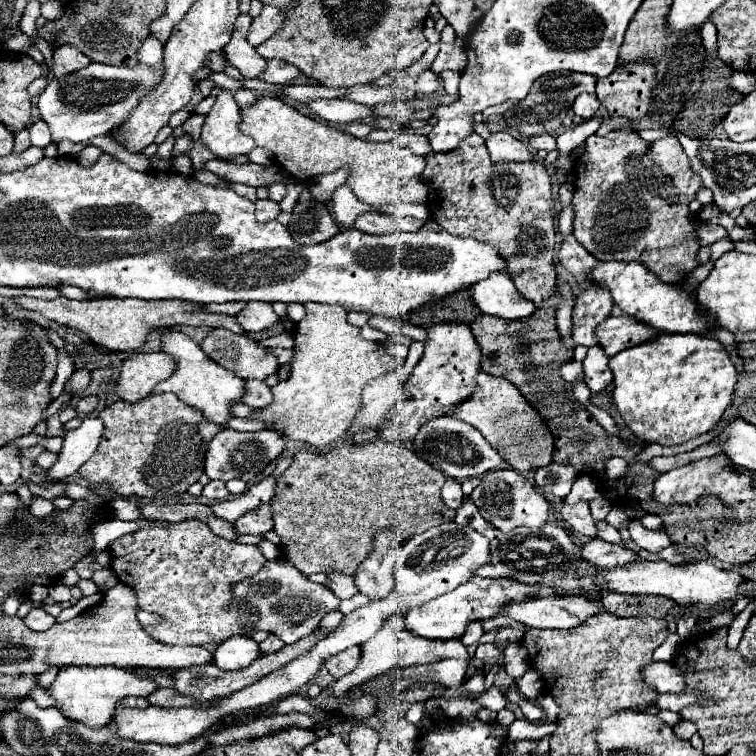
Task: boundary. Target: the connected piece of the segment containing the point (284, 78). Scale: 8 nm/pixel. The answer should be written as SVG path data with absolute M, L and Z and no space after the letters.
M272 59L272 61L268 61L264 73L258 79L268 81L268 83L280 83L280 85L284 85L284 83L288 83L288 81L300 77L300 75L302 73L294 65L290 65L286 61L280 61L280 59Z

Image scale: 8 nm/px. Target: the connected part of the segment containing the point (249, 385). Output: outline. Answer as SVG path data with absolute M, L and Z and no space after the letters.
M248 379L246 381L246 395L244 403L250 407L266 407L272 403L272 391L264 381Z

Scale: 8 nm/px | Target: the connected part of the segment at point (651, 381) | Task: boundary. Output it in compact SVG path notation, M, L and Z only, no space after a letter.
M656 333L656 341L648 345L636 345L636 349L624 349L610 359L610 369L614 373L614 403L626 421L626 425L646 443L658 445L680 445L706 431L710 431L726 411L732 401L734 383L738 371L730 361L728 351L718 339L706 335L668 335Z

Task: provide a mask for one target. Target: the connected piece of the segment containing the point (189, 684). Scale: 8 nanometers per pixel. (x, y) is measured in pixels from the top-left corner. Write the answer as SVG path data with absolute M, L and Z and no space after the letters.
M316 629L312 635L300 639L300 641L294 643L294 645L286 645L284 649L280 649L280 651L274 653L274 655L262 655L262 657L258 657L252 665L248 665L248 667L242 669L242 671L222 671L222 669L218 669L214 663L210 663L210 665L200 665L200 667L178 669L178 671L174 673L174 689L176 689L178 693L182 693L182 695L194 697L196 701L212 701L212 699L216 699L216 697L228 697L228 695L232 695L232 693L244 689L246 685L256 683L258 679L262 679L264 675L272 673L274 669L280 669L280 667L288 665L292 659L296 659L296 657L300 657L300 655L308 653L308 651L312 649L312 645L316 645L322 637L324 637L324 635L320 633L320 629Z

